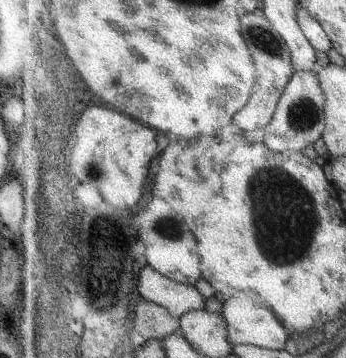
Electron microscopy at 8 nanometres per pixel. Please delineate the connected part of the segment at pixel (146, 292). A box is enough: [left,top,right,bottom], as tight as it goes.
[138,263,207,318]

